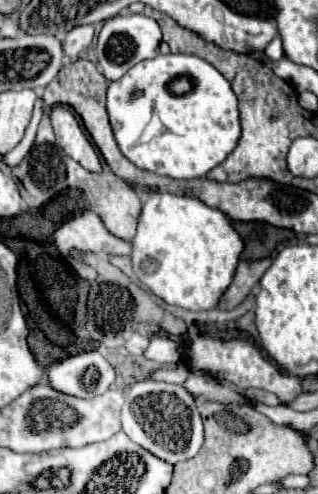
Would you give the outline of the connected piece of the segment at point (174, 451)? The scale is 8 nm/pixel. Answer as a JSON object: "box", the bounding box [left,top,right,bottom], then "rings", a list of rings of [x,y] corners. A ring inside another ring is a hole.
{"box":[122,381,204,465],"rings":[[[140,381],[128,391],[122,429],[134,443],[170,465],[192,459],[204,443],[202,419],[196,411],[194,397],[182,385],[164,381]]]}

